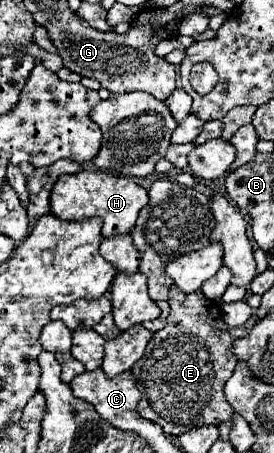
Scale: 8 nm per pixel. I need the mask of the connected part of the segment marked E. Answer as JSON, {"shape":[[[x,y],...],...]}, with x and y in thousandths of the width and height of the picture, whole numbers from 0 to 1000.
{"shape":[[[624,631],[617,640],[617,675],[624,689],[609,698],[609,715],[595,728],[566,733],[536,759],[529,781],[507,790],[507,799],[478,812],[493,830],[500,861],[515,865],[507,883],[507,914],[551,932],[573,932],[609,962],[661,962],[668,954],[690,954],[697,945],[741,940],[741,936],[799,936],[807,932],[807,905],[843,901],[843,892],[821,879],[814,852],[843,834],[858,817],[858,786],[843,781],[843,759],[865,746],[887,746],[901,728],[887,720],[850,724],[814,711],[807,675],[777,662],[755,662],[755,653],[719,640],[697,649],[668,649],[653,636]]]}

